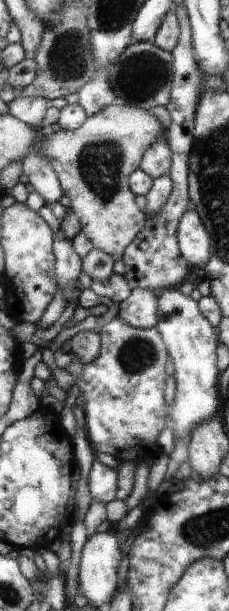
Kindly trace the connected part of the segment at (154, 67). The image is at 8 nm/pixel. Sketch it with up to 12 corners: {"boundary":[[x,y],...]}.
{"boundary":[[131,43],[109,66],[117,101],[167,106],[171,53]]}

